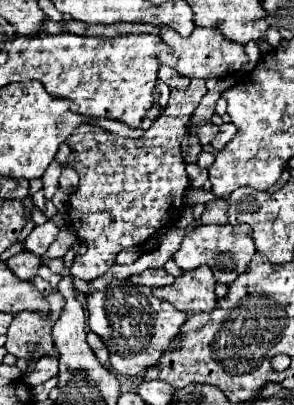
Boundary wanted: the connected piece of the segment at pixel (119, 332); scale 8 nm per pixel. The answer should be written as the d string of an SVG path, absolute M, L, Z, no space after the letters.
M114 281L106 289L88 295L88 327L100 335L110 351L110 363L118 373L140 375L154 365L168 343L180 333L186 315L176 311L168 301L152 295L144 285Z

